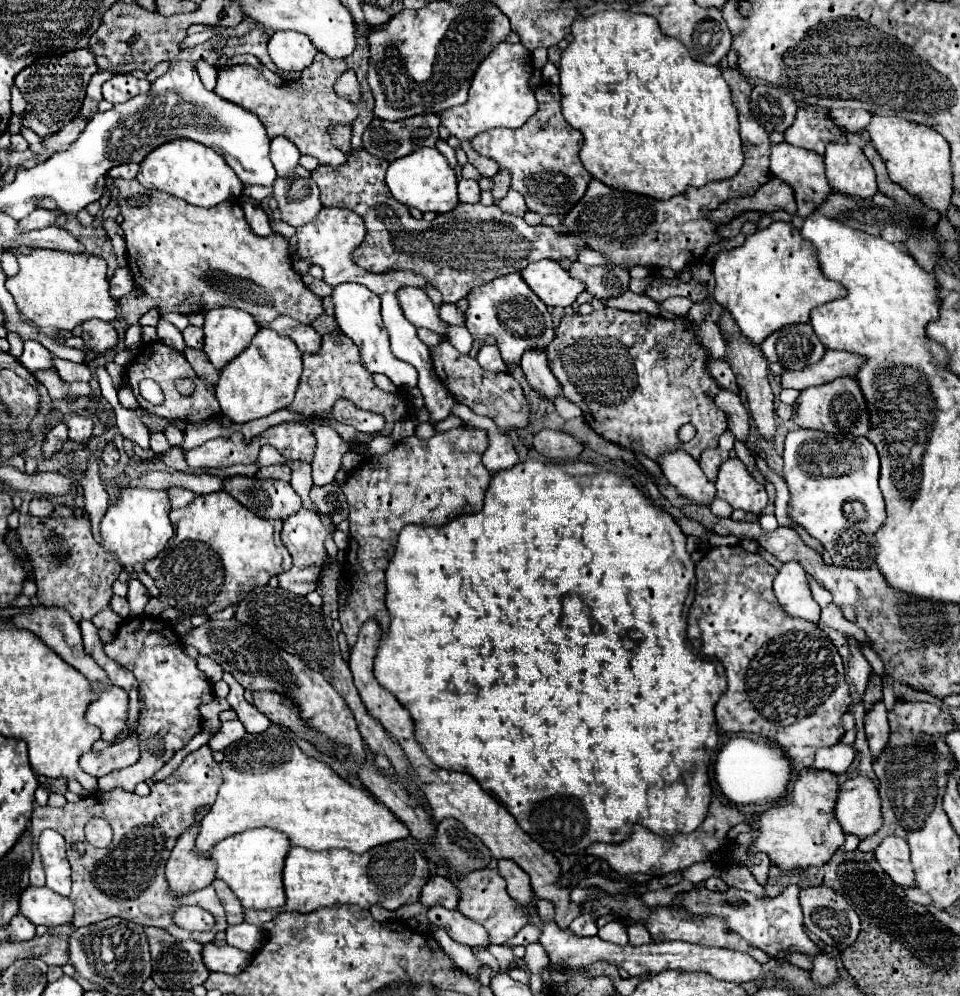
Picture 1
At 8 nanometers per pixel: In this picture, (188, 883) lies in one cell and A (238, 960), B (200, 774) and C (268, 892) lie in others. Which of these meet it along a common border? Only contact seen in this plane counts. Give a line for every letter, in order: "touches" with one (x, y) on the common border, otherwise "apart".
A: apart
B: touches (186, 830)
C: touches (214, 864)

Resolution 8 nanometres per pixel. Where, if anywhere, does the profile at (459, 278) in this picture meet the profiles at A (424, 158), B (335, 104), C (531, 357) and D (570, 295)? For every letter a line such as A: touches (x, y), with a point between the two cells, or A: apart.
A: touches (391, 191)
B: touches (337, 165)
C: apart
D: touches (539, 260)

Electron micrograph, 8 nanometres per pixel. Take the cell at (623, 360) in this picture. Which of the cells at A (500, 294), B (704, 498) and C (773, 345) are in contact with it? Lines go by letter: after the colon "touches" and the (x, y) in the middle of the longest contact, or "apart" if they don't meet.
A: touches (553, 338)
B: touches (679, 449)
C: apart

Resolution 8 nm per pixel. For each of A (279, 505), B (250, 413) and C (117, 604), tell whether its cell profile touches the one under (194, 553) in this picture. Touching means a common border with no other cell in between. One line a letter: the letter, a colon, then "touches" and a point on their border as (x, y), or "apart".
A: touches (249, 509)
B: apart
C: apart

